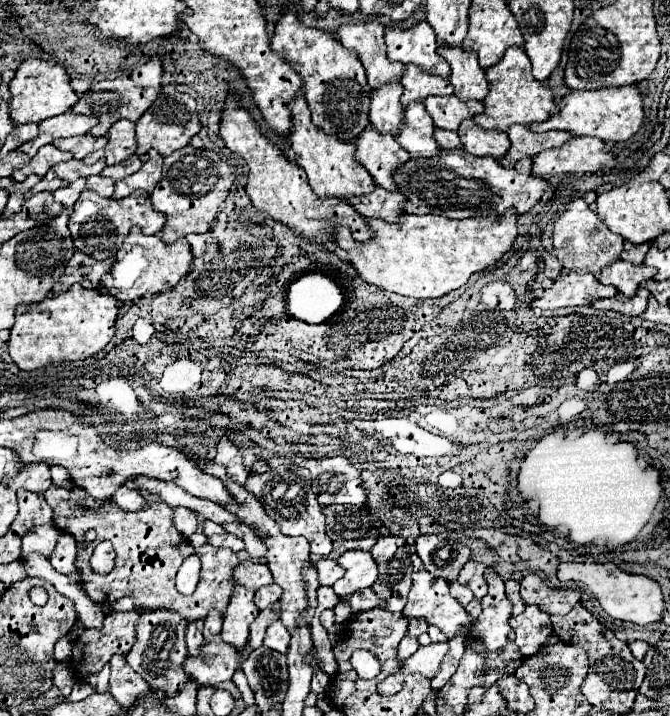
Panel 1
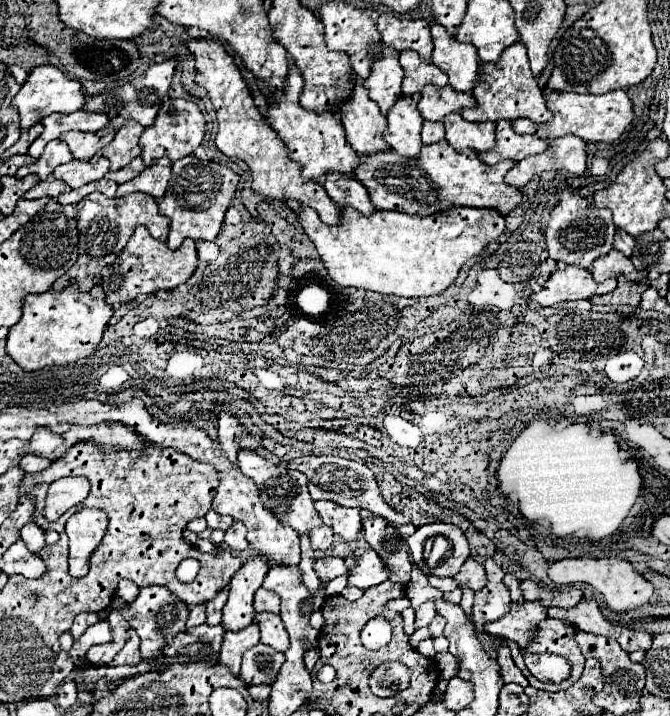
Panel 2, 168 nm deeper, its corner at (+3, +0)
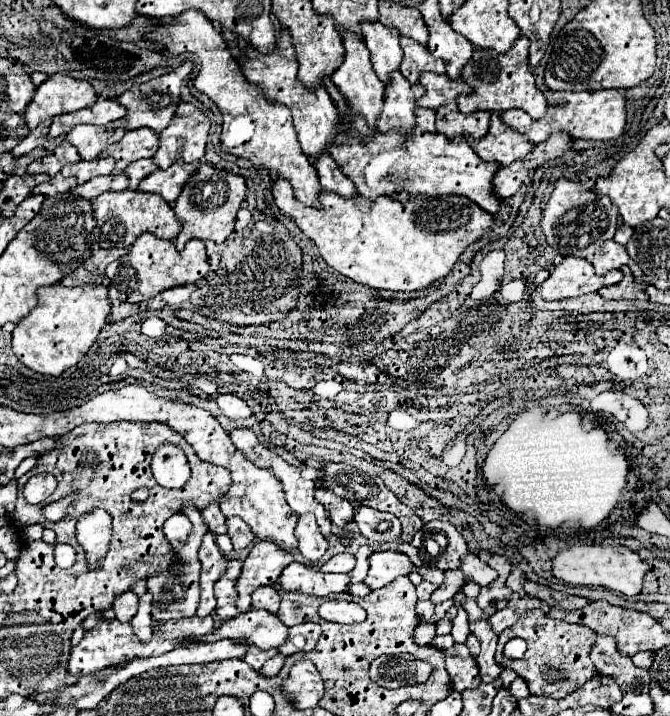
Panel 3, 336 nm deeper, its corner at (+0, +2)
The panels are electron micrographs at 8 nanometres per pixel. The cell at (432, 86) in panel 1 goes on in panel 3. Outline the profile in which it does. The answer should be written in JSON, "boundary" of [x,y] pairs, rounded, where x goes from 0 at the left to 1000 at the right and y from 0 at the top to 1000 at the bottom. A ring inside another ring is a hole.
{"boundary":[[[597,52],[597,63],[603,71],[597,99],[612,116],[624,116],[624,110],[633,99],[666,102],[666,88],[660,88],[660,82],[651,82],[648,77],[642,77],[642,71],[636,71],[636,66],[621,60],[618,54]]]}

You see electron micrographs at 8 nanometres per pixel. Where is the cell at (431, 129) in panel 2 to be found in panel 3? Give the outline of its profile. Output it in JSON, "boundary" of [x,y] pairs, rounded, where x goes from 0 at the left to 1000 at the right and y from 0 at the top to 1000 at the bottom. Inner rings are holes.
{"boundary":[[[621,152],[621,175],[630,180],[630,183],[642,183],[648,186],[651,183],[651,158],[645,152]]]}

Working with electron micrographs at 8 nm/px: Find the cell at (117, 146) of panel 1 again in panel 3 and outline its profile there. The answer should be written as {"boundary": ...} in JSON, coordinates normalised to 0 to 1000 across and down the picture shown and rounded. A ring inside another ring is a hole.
{"boundary":[[[197,180],[188,183],[188,189],[158,205],[158,214],[173,222],[173,233],[167,242],[182,242],[194,228],[212,219],[227,219],[236,208],[236,189],[224,180]]]}

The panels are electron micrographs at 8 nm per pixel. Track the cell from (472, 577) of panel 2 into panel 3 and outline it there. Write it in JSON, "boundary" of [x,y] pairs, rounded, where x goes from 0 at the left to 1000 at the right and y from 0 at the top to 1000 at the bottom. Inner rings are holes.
{"boundary":[[[707,772],[693,775],[687,797],[693,800],[696,811],[707,811],[713,817],[728,817],[728,814],[734,814],[740,809],[740,797]]]}

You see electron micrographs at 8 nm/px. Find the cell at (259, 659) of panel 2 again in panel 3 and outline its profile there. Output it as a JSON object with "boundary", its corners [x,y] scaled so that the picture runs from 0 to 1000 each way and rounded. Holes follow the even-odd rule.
{"boundary":[[[373,901],[370,912],[364,915],[364,923],[367,923],[379,937],[388,937],[388,932],[391,932],[400,920],[406,920],[409,915],[415,915],[415,906],[400,906],[400,909],[394,909],[394,906],[385,906],[385,904]]]}

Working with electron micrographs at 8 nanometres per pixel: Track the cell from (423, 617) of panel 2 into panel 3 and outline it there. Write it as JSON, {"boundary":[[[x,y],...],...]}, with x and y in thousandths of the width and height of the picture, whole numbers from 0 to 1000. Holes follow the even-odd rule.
{"boundary":[[[681,795],[681,797],[666,797],[666,811],[645,828],[642,839],[651,845],[651,842],[660,842],[660,839],[672,837],[693,814],[696,814],[696,811],[693,811],[690,797],[684,797],[684,795]]]}

